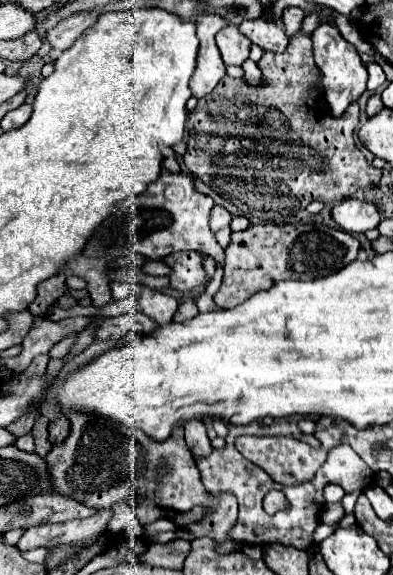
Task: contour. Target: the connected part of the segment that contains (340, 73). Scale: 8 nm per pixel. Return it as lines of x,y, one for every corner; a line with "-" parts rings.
320,25
314,33
312,33
312,41
314,41
314,59
316,59
316,65
322,73
322,79
320,79
320,87
324,91
324,97
330,105
330,113
334,117
342,115
346,111
346,107
356,101
364,91
366,91
366,79
368,79
368,73
366,73
366,67
360,59
360,53
340,35
338,27
336,25

